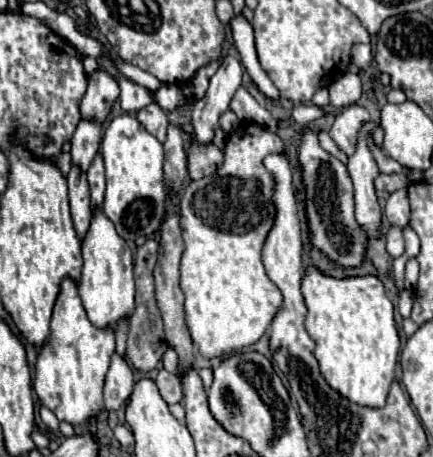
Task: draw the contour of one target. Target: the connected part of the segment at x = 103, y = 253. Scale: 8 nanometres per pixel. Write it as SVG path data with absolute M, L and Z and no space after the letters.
M103 208L93 210L91 226L81 242L83 270L79 278L79 296L89 314L89 320L99 326L117 328L117 320L131 316L135 308L135 282L133 282L133 256L127 242L117 234L115 224L103 214Z

